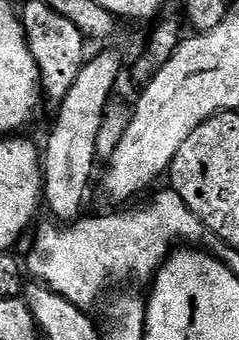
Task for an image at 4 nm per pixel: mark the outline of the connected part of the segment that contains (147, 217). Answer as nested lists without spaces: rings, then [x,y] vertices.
[[[171,186],[165,187],[165,192],[160,192],[149,204],[136,208],[133,212],[112,212],[109,216],[88,216],[61,226],[59,223],[44,224],[34,233],[32,248],[26,255],[26,268],[32,272],[39,283],[45,284],[50,290],[54,290],[62,298],[74,302],[74,306],[85,310],[91,309],[91,304],[100,300],[100,295],[111,284],[119,282],[123,276],[137,276],[145,282],[151,281],[160,271],[161,264],[168,259],[173,251],[176,239],[181,236],[183,243],[188,246],[196,246],[200,239],[206,236],[206,229],[201,220],[196,217],[194,210],[182,202],[182,194],[178,194]]]

